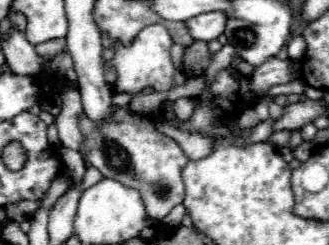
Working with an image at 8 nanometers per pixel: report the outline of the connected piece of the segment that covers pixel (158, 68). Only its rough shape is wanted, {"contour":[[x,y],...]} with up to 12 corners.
{"contour":[[145,27],[117,45],[115,91],[173,87],[171,37]]}

